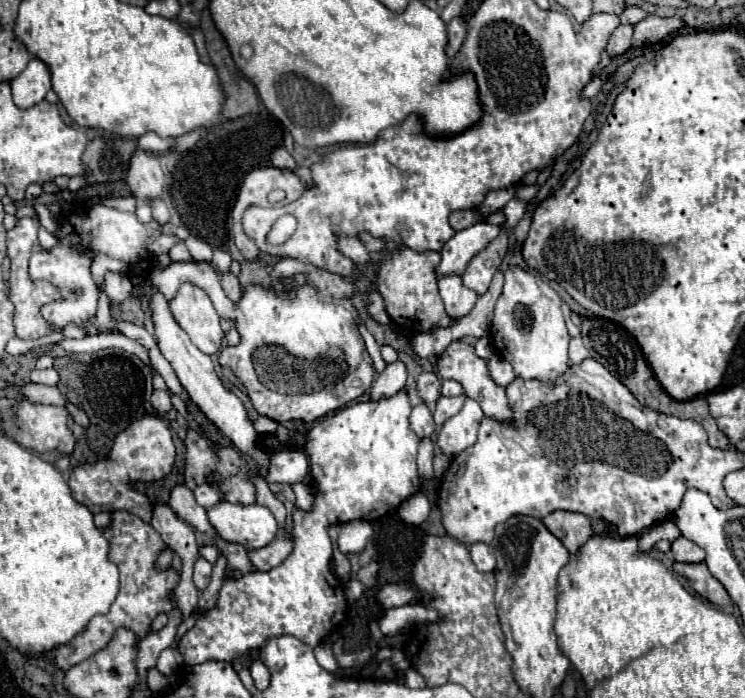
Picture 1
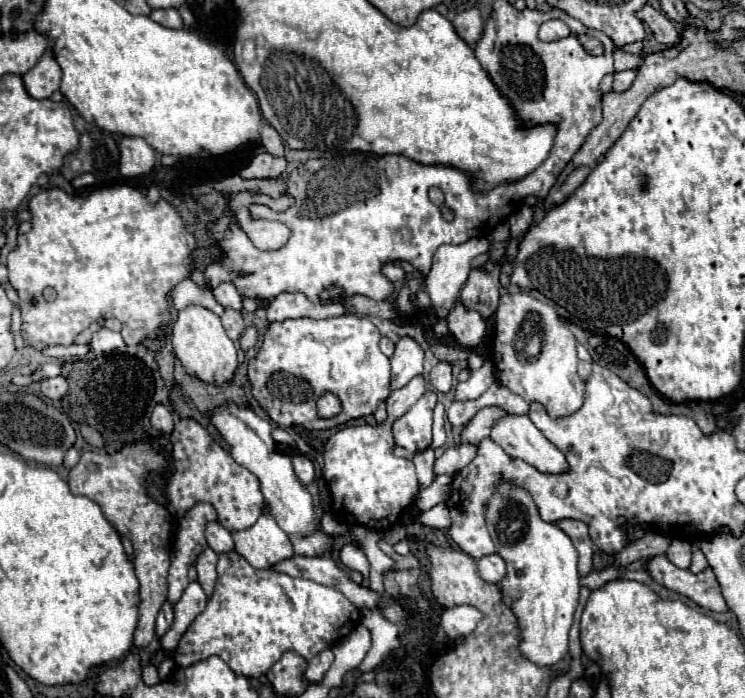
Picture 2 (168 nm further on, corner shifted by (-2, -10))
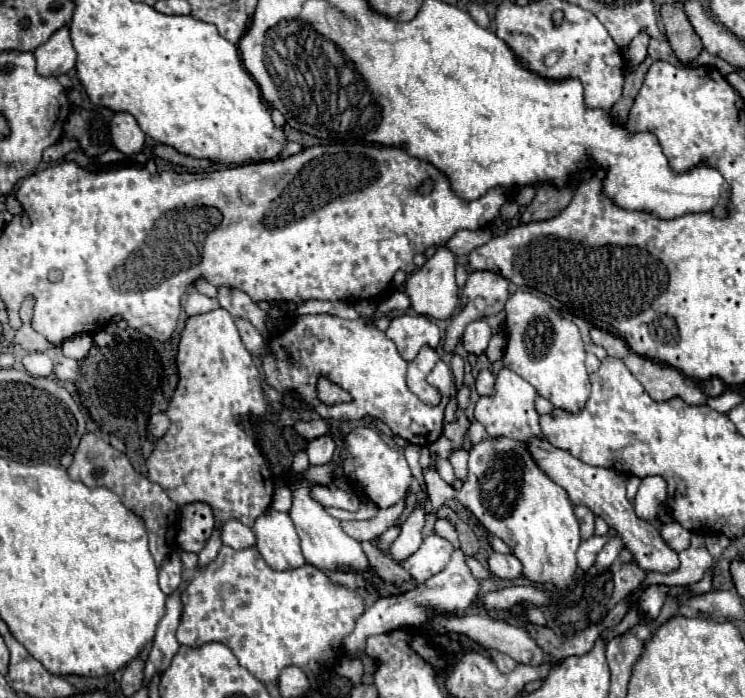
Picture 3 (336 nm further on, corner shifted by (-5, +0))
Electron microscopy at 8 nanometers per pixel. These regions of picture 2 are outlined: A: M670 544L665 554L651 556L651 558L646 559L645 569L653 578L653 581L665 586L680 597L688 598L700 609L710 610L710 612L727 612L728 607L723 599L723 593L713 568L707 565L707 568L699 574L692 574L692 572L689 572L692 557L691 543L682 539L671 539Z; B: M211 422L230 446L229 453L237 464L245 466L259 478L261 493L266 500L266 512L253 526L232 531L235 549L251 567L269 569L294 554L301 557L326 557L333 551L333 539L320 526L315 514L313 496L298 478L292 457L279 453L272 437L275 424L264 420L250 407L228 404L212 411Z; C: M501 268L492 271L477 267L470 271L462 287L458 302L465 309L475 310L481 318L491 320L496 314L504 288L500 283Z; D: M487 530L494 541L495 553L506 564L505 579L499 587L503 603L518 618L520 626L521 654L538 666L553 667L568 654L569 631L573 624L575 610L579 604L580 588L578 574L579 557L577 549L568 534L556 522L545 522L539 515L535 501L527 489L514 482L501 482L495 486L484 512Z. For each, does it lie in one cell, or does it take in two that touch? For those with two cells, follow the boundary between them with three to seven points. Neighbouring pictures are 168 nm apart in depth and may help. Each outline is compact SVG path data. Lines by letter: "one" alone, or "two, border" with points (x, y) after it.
A: two, border (664, 555), (678, 567), (688, 569)
B: two, border (266, 511), (286, 534), (295, 553)
C: one
D: one

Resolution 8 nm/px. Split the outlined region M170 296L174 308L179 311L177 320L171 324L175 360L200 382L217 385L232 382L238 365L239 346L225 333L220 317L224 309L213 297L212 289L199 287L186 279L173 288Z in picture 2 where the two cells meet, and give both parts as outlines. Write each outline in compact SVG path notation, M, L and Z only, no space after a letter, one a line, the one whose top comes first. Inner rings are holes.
M191 279L182 280L170 292L174 308L180 312L187 306L203 306L207 310L214 312L216 316L221 316L224 313L223 306L215 300L212 294L212 289L209 287L199 287Z
M194 305L178 313L177 320L171 324L175 360L200 382L217 385L232 382L238 365L239 346L225 333L221 317L203 306Z

